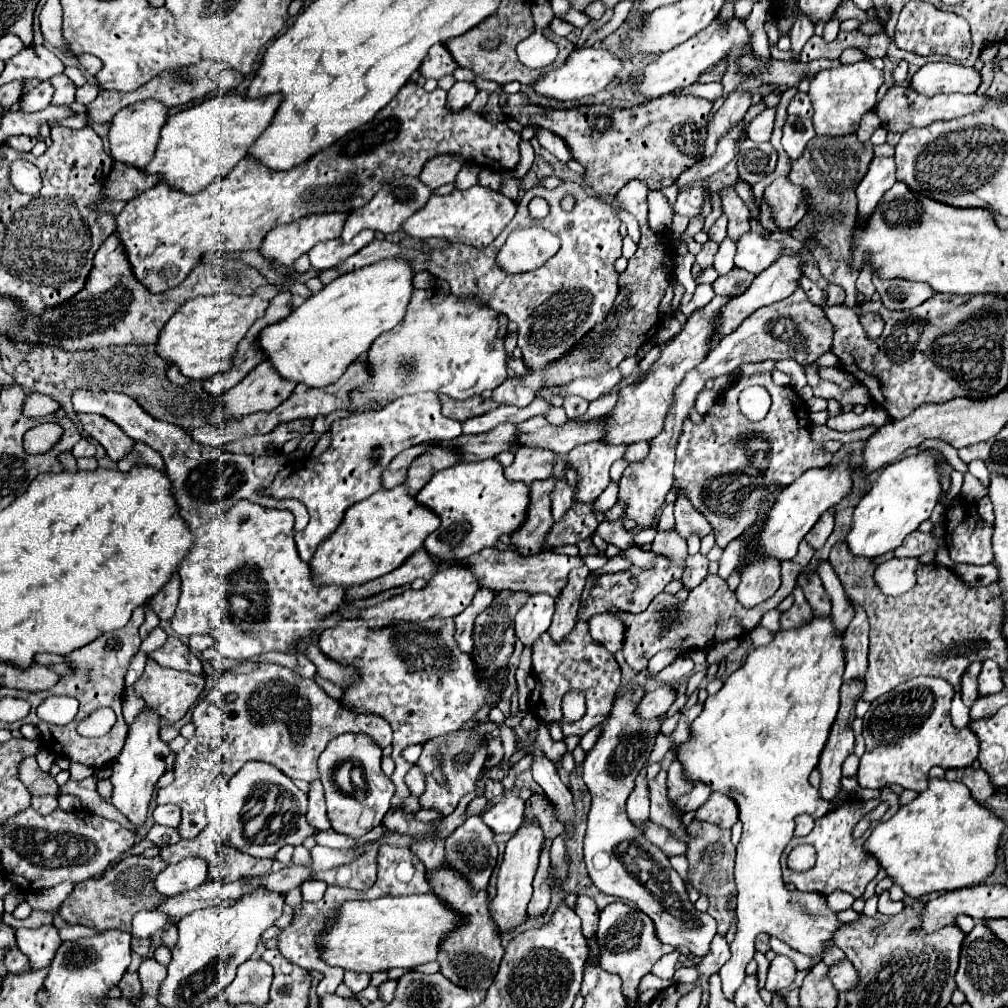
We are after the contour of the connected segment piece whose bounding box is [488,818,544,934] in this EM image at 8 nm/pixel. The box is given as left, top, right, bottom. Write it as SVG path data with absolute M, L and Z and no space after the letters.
M526 818L526 824L520 826L520 830L514 834L514 838L506 844L504 862L498 870L498 894L488 904L490 918L498 926L500 934L510 932L516 926L520 926L522 922L526 922L526 906L532 898L532 878L538 868L538 856L540 856L542 842L544 842L542 830L538 828L538 824L534 824L534 820Z

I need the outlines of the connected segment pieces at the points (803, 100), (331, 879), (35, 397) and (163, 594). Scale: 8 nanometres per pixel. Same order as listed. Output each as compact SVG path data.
M798 92L798 94L792 98L790 106L788 106L788 114L796 114L796 116L810 118L810 116L812 116L812 104L810 104L808 94Z
M368 848L358 860L350 864L330 868L326 872L314 872L314 878L324 880L326 884L338 884L354 890L366 890L376 882L376 852L378 848Z
M28 392L26 394L26 404L24 406L24 416L30 416L30 418L40 418L40 416L46 416L46 414L54 414L60 404L54 402L50 396L44 396L44 394L36 394L36 392Z
M174 574L162 586L162 590L156 596L152 596L152 608L154 608L154 612L158 614L160 620L172 618L176 604L178 604L178 596L180 596L180 580L178 580L178 574Z

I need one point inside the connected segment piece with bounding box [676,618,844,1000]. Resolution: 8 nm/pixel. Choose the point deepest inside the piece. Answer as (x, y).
(757, 740)

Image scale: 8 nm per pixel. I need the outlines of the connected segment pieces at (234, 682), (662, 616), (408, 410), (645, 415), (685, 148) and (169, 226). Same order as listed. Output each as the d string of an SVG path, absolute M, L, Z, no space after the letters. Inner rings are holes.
M264 662L258 670L248 674L224 672L214 690L194 708L192 722L196 734L178 752L174 762L174 782L160 788L157 803L178 804L182 810L182 824L178 834L184 840L198 836L208 826L204 796L220 782L228 782L246 762L260 760L270 762L292 780L306 780L308 784L318 780L318 756L326 744L344 734L372 736L380 748L392 742L390 724L380 716L354 714L334 698L330 698L314 680L300 676L298 672L280 664ZM238 692L234 702L228 702L228 694ZM200 766L206 768L200 768ZM202 772L212 772L204 774Z
M802 542L798 548L798 554L792 560L782 562L780 590L770 600L762 602L758 608L752 608L752 610L746 610L738 604L734 592L728 590L726 582L720 576L708 574L704 578L704 582L688 594L688 600L684 602L684 606L676 600L676 596L662 592L652 600L652 604L642 614L620 614L622 622L626 624L626 640L624 640L624 648L622 648L626 662L636 672L642 672L648 666L648 660L660 650L680 648L680 646L688 648L688 650L708 650L718 642L724 642L730 638L740 638L744 632L754 630L760 624L760 618L764 612L776 608L786 596L792 594L798 574L808 566L812 556L814 556L814 550L810 548L810 544Z
M434 392L404 396L380 412L362 412L336 420L332 430L334 434L330 446L322 456L290 462L272 480L270 490L266 490L266 494L272 498L294 498L304 502L310 522L294 538L298 556L304 562L310 562L318 544L338 528L346 508L380 490L380 476L396 454L416 444L430 440L452 440L462 434L458 420L442 416L440 398Z
M714 296L714 300L708 306L704 306L702 310L696 310L686 320L684 330L670 344L664 346L660 358L646 372L644 382L640 378L640 382L636 386L630 384L630 386L624 386L618 390L618 402L606 414L602 440L606 440L608 444L632 444L632 442L640 442L640 440L650 442L654 436L660 434L662 422L664 422L668 406L672 402L674 388L684 380L688 370L692 370L694 366L698 366L706 358L706 354L710 350L710 338L712 338L712 318L718 314L718 310L728 300L730 298Z
M522 92L500 94L500 108L508 118L516 118L524 126L538 124L538 126L554 132L556 136L560 136L566 142L566 146L570 148L572 160L586 166L584 180L598 196L618 194L620 188L624 184L628 184L630 180L642 180L649 188L647 196L648 224L654 230L658 230L660 234L670 232L674 216L671 205L661 191L651 190L672 186L682 170L690 168L694 162L698 162L702 158L702 148L704 148L704 140L706 140L706 118L708 118L708 112L712 110L712 102L690 96L690 94L672 94L670 92L666 96L654 98L646 104L638 104L638 106L632 106L626 110L612 110L602 104L600 106L578 106L578 108L570 108L570 110L546 110L540 106L524 104L522 96L524 96Z
M408 82L396 94L396 98L386 108L382 108L378 116L374 116L370 124L354 130L344 138L344 142L336 142L330 150L312 156L298 168L288 172L270 172L266 166L244 158L228 176L214 180L202 192L192 196L182 194L168 184L156 184L124 206L124 210L116 216L116 234L138 282L142 282L150 292L158 294L178 286L206 254L258 250L270 228L320 212L354 212L366 206L384 184L390 184L402 176L418 176L426 160L432 156L454 154L492 170L514 170L520 160L518 144L520 134L512 132L504 122L488 122L482 114L474 114L470 108L450 112L446 108L446 92L442 88L426 94L420 86Z

